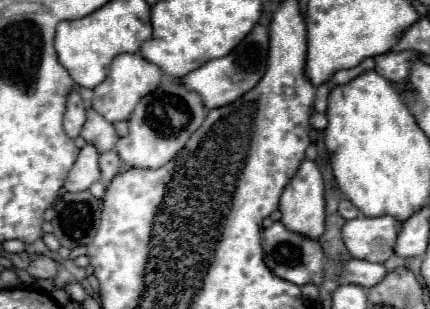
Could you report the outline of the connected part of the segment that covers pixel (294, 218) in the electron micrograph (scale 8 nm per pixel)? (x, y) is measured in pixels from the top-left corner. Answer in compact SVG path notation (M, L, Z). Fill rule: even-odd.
M302 161L298 173L286 185L280 199L282 223L288 231L296 231L298 235L308 235L308 239L320 239L324 233L324 181L322 173L314 161Z

